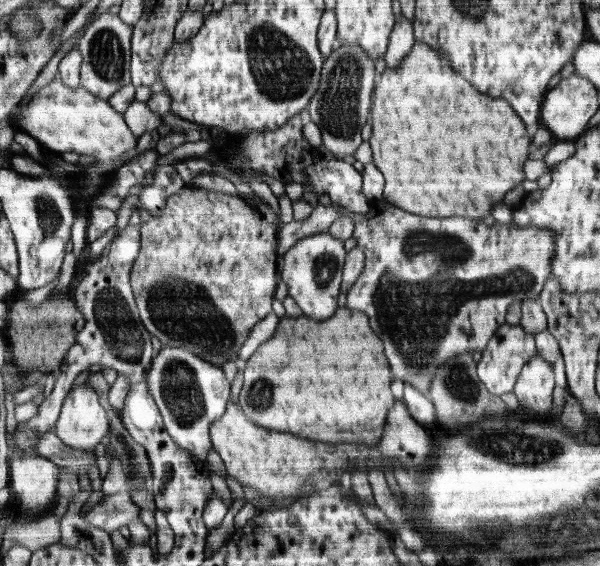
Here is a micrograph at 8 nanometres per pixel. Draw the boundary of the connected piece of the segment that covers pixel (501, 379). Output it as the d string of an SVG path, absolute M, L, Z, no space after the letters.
M500 325L482 351L481 361L477 363L477 374L486 389L492 394L501 396L513 391L522 367L533 357L539 355L534 336L526 333L522 325Z

